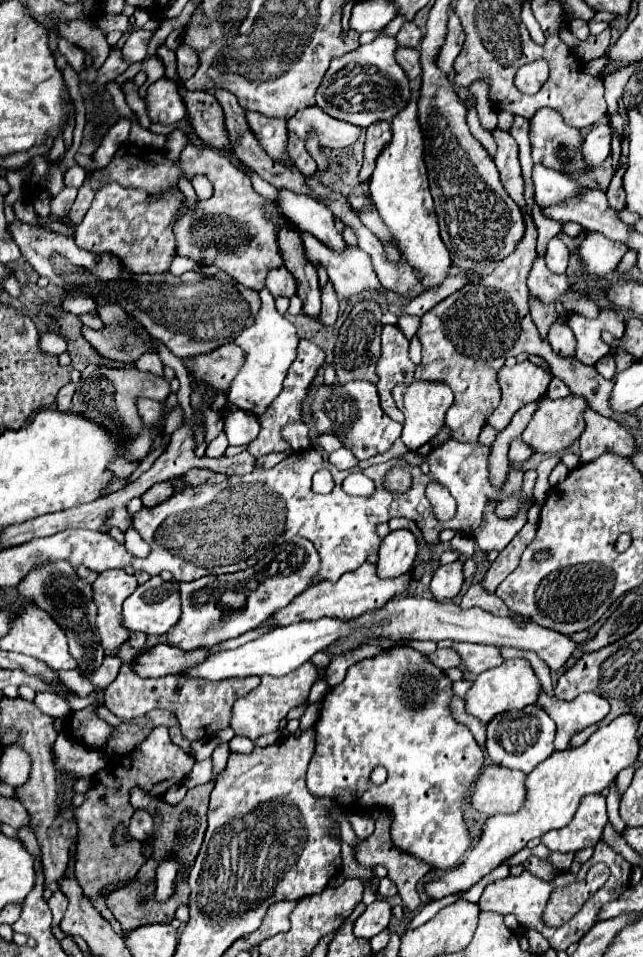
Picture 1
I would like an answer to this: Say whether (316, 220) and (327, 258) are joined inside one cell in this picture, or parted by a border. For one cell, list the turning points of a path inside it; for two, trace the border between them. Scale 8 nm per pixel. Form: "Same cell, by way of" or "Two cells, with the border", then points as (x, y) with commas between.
Two cells, with the border (293, 225), (312, 233), (319, 241), (322, 241), (325, 245), (330, 245), (337, 251), (341, 252), (345, 249), (346, 244)

